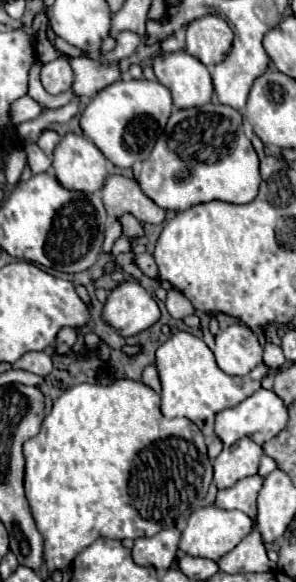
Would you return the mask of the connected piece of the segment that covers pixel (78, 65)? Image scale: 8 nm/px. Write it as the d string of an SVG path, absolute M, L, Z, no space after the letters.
M69 57L73 67L73 87L71 91L77 97L93 97L107 85L121 79L121 67L119 61L105 61L99 63L91 57Z

